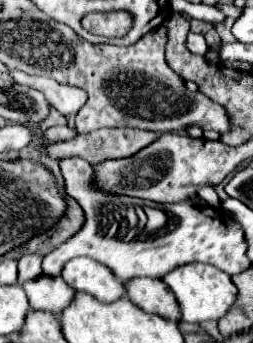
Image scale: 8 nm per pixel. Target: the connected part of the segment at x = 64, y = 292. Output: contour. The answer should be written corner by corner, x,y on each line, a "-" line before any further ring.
44,274
38,276
36,280
24,282
22,288
28,296
30,308
46,310
52,314
60,314
68,306
68,300
72,300
72,296
76,294
76,290
68,288
68,284
60,280
60,276
52,278

